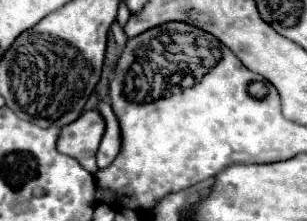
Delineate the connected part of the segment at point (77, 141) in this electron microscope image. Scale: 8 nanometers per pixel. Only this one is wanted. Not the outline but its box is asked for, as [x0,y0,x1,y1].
[56,109,104,173]

